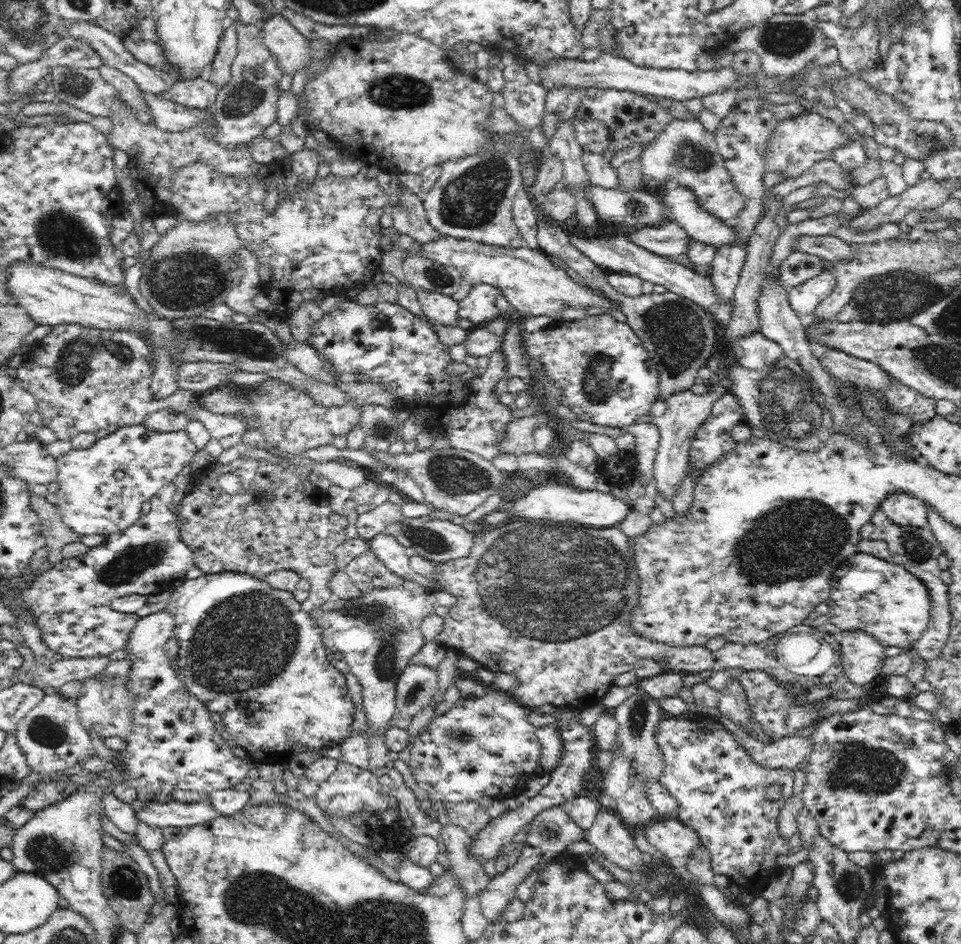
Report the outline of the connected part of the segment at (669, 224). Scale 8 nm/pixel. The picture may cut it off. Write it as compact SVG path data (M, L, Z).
M668 220L662 226L644 226L629 233L626 238L646 250L665 257L687 254L688 233L674 221Z

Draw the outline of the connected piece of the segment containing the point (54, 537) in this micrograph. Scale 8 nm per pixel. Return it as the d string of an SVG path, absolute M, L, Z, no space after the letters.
M32 487L30 488L30 507L36 512L41 523L41 532L49 550L48 561L54 566L63 560L63 548L67 544L80 542L82 536L66 526L58 507L48 503L45 497L35 494Z

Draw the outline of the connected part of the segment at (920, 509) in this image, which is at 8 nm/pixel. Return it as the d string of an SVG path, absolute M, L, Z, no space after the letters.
M892 491L879 506L888 519L899 526L924 528L927 526L927 504L908 493Z

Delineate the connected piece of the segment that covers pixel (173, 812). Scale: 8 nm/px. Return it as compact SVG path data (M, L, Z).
M174 799L166 803L150 800L142 807L143 810L136 814L139 821L161 829L167 826L196 826L219 816L209 800L186 803Z

